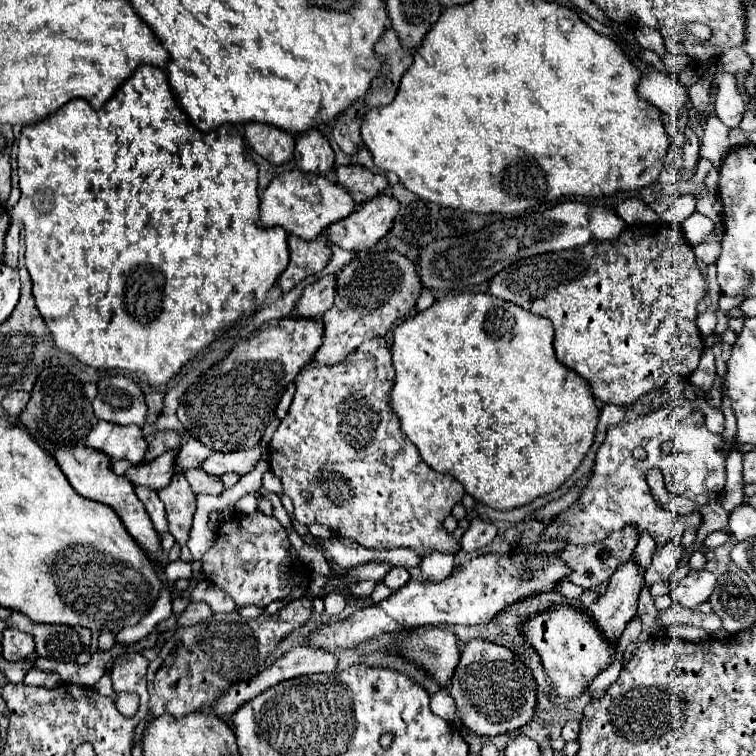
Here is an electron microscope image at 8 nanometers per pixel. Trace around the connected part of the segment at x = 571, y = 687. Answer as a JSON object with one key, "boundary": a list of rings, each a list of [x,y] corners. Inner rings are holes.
{"boundary":[[[570,603],[550,605],[548,609],[526,617],[520,623],[520,633],[524,641],[538,653],[556,693],[566,699],[580,697],[588,689],[588,685],[596,679],[596,675],[616,659],[618,645],[604,637],[604,631],[580,605],[578,607]]]}

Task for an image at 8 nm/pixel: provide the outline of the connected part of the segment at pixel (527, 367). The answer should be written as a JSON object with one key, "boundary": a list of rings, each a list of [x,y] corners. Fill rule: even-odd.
{"boundary":[[[470,291],[444,295],[438,301],[434,301],[432,307],[416,313],[410,319],[404,319],[394,329],[394,343],[390,347],[390,353],[392,353],[392,363],[396,369],[396,375],[394,375],[390,403],[392,403],[394,413],[400,419],[400,427],[404,431],[404,435],[418,447],[420,457],[434,471],[458,479],[468,495],[472,495],[476,501],[480,501],[492,509],[508,511],[508,509],[526,505],[526,503],[534,501],[536,497],[556,491],[576,471],[576,467],[582,463],[582,459],[586,457],[588,449],[594,443],[594,431],[596,431],[600,409],[596,407],[596,401],[590,393],[588,383],[556,359],[552,341],[554,341],[554,329],[546,317],[534,315],[534,313],[530,313],[514,303],[508,303],[504,299],[498,299],[490,293],[470,293]]]}

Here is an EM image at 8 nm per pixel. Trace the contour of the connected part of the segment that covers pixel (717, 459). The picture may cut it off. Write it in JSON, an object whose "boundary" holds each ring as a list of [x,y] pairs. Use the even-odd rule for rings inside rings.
{"boundary":[[[686,399],[682,401],[670,401],[666,405],[662,405],[660,409],[652,411],[652,413],[646,413],[642,417],[638,417],[636,421],[630,421],[630,423],[618,423],[614,427],[610,427],[610,431],[606,433],[606,439],[604,443],[600,445],[598,453],[596,453],[596,465],[594,465],[594,471],[588,479],[588,485],[584,487],[584,493],[582,497],[570,507],[566,509],[564,513],[558,515],[556,523],[552,523],[548,529],[546,529],[546,537],[564,537],[566,541],[570,543],[598,543],[598,541],[604,541],[612,531],[616,529],[622,529],[626,527],[628,523],[636,523],[640,531],[648,531],[654,539],[656,539],[656,545],[664,545],[666,541],[680,541],[682,539],[682,533],[690,527],[698,527],[702,523],[702,515],[700,511],[692,511],[688,515],[678,515],[678,513],[672,513],[668,509],[664,509],[662,505],[658,505],[650,493],[650,487],[646,483],[646,473],[652,469],[652,467],[658,467],[664,475],[664,483],[666,487],[674,493],[674,495],[680,495],[680,497],[686,497],[698,505],[704,505],[708,501],[714,501],[718,499],[718,495],[722,493],[724,485],[726,485],[726,459],[722,457],[722,447],[724,447],[724,441],[720,435],[716,433],[710,433],[704,425],[704,415],[692,405],[688,403]],[[664,441],[672,441],[674,447],[670,453],[662,453],[662,443]],[[636,447],[644,447],[646,449],[646,459],[636,459],[632,457],[632,451]]]}

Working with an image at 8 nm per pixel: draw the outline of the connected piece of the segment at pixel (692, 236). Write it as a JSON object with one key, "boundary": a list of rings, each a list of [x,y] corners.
{"boundary":[[[694,211],[694,213],[684,221],[682,227],[684,227],[684,235],[686,235],[688,243],[690,243],[692,247],[696,247],[696,245],[704,243],[704,241],[710,237],[710,233],[714,231],[714,221],[708,219],[706,215]]]}

